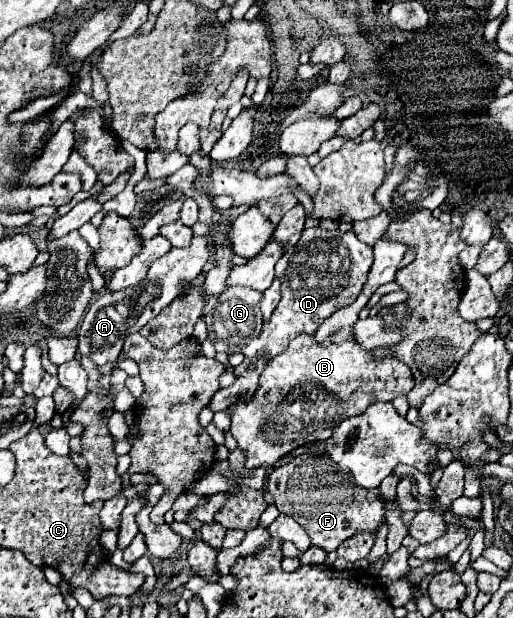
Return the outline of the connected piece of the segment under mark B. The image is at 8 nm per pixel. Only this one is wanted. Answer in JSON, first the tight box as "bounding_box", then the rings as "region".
{"bounding_box":[228,326,414,468],"region":[[[344,326],[336,334],[326,336],[326,340],[316,344],[314,334],[296,336],[288,348],[272,358],[258,380],[258,390],[248,402],[236,402],[228,408],[232,428],[230,434],[236,438],[238,448],[246,456],[246,468],[268,466],[274,468],[278,462],[298,446],[328,440],[332,436],[334,426],[340,420],[362,414],[374,402],[392,402],[400,394],[408,394],[414,386],[414,376],[410,368],[394,356],[386,356],[382,360],[374,358],[374,352],[362,350],[358,342],[354,342],[352,326]]]}

